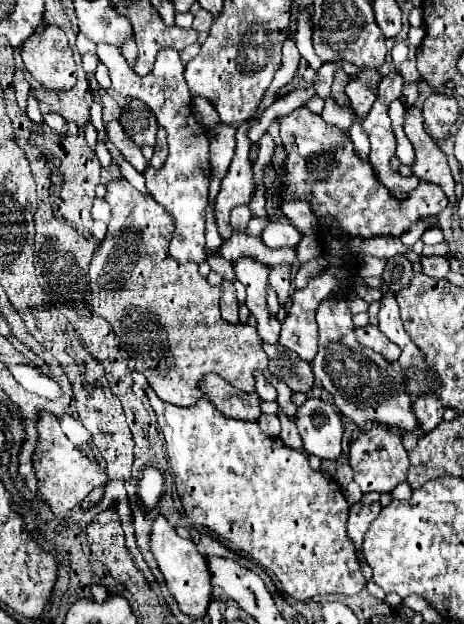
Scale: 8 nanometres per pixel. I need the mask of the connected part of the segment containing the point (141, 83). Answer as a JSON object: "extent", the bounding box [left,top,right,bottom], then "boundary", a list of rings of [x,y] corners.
{"extent":[97,45,211,263],"boundary":[[[97,45],[99,61],[109,69],[111,88],[119,95],[141,99],[157,115],[159,125],[167,131],[169,155],[165,165],[157,169],[147,169],[147,189],[151,197],[173,217],[173,237],[169,243],[169,253],[179,263],[195,261],[201,263],[205,255],[205,207],[211,181],[211,159],[209,159],[209,139],[199,139],[205,135],[203,125],[191,117],[191,93],[183,77],[183,63],[175,49],[163,49],[153,71],[144,77],[138,76],[125,61],[121,49],[113,45]]]}

